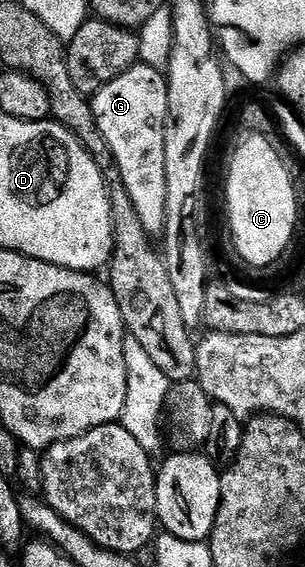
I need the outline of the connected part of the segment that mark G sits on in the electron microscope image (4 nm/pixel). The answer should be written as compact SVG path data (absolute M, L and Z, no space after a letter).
M144 64L131 65L122 75L118 75L118 79L110 79L110 83L106 83L106 87L91 94L90 100L94 111L94 123L98 123L98 131L110 147L116 169L122 175L122 183L126 187L126 195L130 195L130 200L134 203L134 211L138 213L138 219L142 221L142 227L150 235L160 235L164 232L164 219L166 217L164 124L168 110L168 78L161 70L159 73L154 66Z

